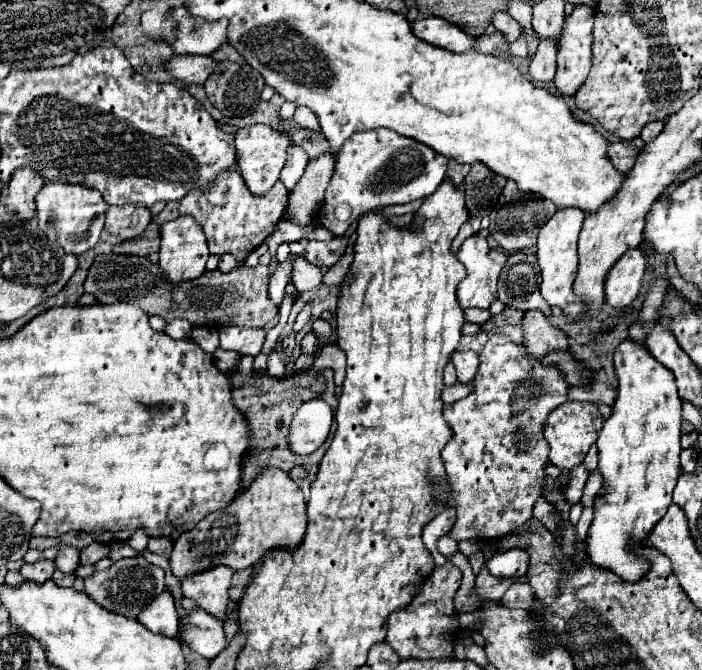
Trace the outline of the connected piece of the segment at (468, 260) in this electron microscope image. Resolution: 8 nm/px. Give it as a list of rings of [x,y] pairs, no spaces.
[[[471,235],[463,241],[457,257],[467,269],[467,277],[457,287],[459,305],[463,309],[489,309],[497,299],[497,279],[505,267],[507,255],[491,249],[485,239]]]

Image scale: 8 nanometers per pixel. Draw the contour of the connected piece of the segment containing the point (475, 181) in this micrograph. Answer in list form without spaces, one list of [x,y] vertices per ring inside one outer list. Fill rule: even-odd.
[[[477,161],[471,165],[471,171],[465,177],[465,183],[467,183],[467,189],[465,189],[467,209],[473,217],[483,219],[493,211],[507,179],[493,173],[487,165]]]

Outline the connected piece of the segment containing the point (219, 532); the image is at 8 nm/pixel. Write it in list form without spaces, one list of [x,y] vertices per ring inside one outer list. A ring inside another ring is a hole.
[[[263,469],[253,483],[227,507],[209,513],[195,529],[181,533],[169,555],[177,579],[199,573],[213,565],[227,565],[233,571],[251,567],[273,547],[297,547],[305,535],[307,507],[299,485],[281,469]]]

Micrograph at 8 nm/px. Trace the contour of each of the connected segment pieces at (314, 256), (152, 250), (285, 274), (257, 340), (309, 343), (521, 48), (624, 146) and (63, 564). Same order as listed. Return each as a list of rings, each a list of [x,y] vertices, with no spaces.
[[[333,239],[333,241],[329,241],[329,243],[309,241],[303,257],[305,257],[309,263],[317,265],[317,267],[321,267],[321,265],[331,267],[331,265],[335,265],[335,263],[339,261],[339,257],[343,255],[345,247],[347,247],[347,239]]]
[[[151,221],[147,225],[147,229],[135,237],[135,239],[127,239],[123,241],[115,253],[129,253],[129,255],[141,255],[153,263],[159,261],[159,225],[155,221]]]
[[[291,255],[283,263],[279,263],[279,269],[271,277],[271,283],[269,283],[269,297],[271,297],[271,301],[275,305],[281,303],[281,299],[285,295],[285,285],[289,281],[289,277],[291,277]]]
[[[223,325],[219,329],[219,339],[221,339],[221,349],[237,351],[239,355],[253,355],[255,357],[261,351],[261,345],[265,341],[265,331]]]
[[[307,333],[303,337],[303,341],[301,341],[301,353],[313,355],[315,351],[319,351],[319,341],[317,341],[317,337],[313,333]]]
[[[521,31],[521,37],[515,43],[511,43],[509,55],[517,55],[517,57],[527,57],[529,55],[529,45],[527,45],[527,33],[525,31]]]
[[[617,141],[609,147],[609,159],[621,171],[629,171],[633,167],[633,163],[637,161],[639,153],[641,153],[641,149],[635,147],[631,141]]]
[[[61,545],[61,551],[55,557],[57,569],[61,569],[63,573],[73,573],[79,565],[79,549],[71,547],[71,545]]]

